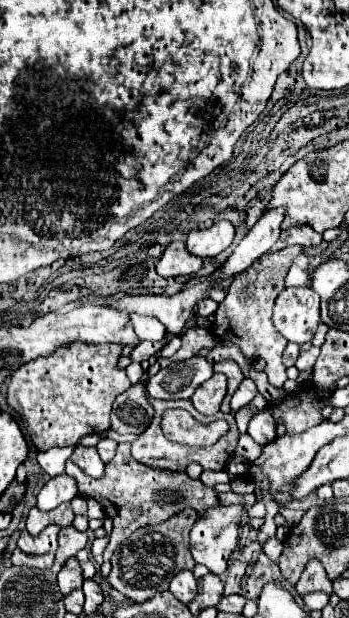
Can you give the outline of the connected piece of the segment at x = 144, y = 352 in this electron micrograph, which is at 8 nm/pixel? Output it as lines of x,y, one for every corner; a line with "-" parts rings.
167,332
167,336
165,336
163,340
159,340
159,342
141,342
141,344
131,352
133,362
145,362
145,360
149,360
149,358
151,358
155,352
159,352
171,338
173,338
173,334

